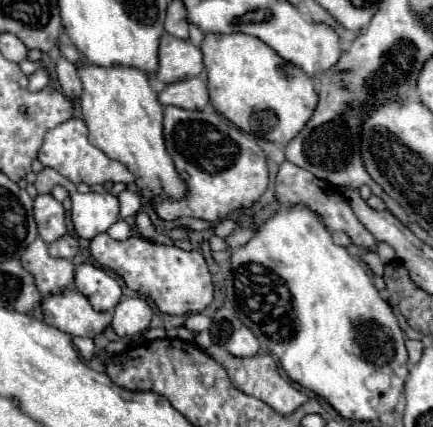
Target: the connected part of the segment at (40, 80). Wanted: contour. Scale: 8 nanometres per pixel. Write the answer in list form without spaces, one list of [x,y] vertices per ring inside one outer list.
[[[40,67],[36,73],[30,75],[30,85],[28,85],[28,89],[30,89],[30,91],[40,91],[44,85],[48,85],[48,81],[50,81],[48,71]]]

